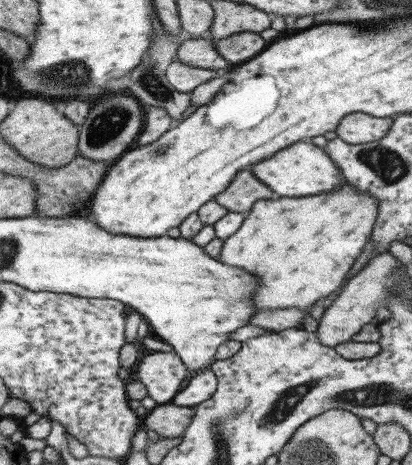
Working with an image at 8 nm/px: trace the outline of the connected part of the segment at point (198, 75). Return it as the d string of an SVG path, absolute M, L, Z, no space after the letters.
M176 59L165 70L165 77L172 88L179 93L190 93L198 85L217 77L223 71L189 67Z

